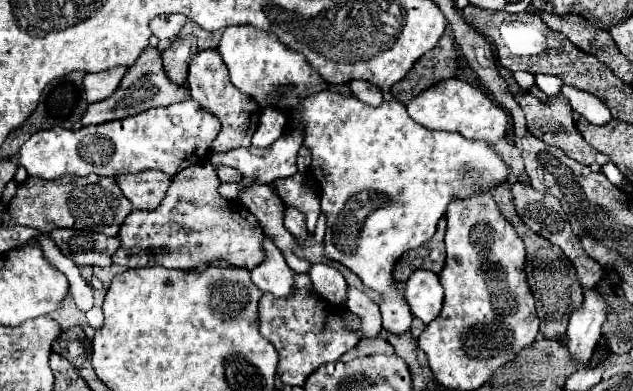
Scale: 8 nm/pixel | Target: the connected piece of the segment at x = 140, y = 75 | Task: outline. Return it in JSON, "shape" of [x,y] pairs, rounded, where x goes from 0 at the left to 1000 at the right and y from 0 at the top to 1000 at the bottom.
{"shape":[[[234,120],[221,141],[221,151],[199,182],[193,212],[186,217],[186,228],[174,248],[139,269],[126,315],[130,320],[158,320],[158,315],[196,304],[196,299],[205,299],[205,294],[218,294],[218,289],[224,289],[231,279],[240,279],[240,274],[262,274],[262,269],[272,269],[272,263],[297,258],[297,253],[300,253],[300,228],[294,228],[294,217],[275,217],[275,207],[269,207],[262,197],[262,182],[256,176],[253,125]]]}

